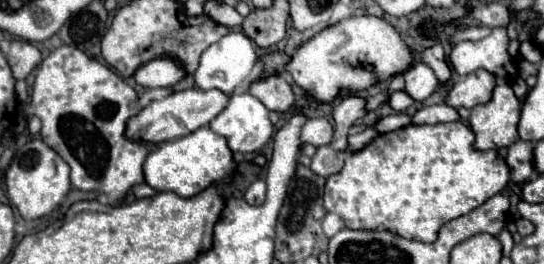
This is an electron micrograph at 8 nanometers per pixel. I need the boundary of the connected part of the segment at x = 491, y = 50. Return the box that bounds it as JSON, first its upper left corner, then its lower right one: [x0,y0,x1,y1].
[451,29,517,83]

